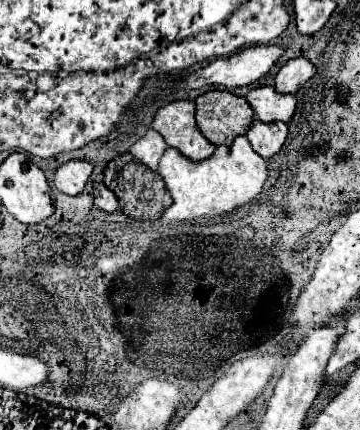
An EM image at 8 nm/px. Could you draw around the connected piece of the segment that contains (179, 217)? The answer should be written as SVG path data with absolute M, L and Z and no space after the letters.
M237 137L231 147L217 147L215 153L201 161L193 163L179 155L177 149L167 149L159 163L159 175L165 181L165 187L169 189L173 197L173 205L163 213L165 219L171 221L189 221L197 217L213 217L227 213L235 207L241 207L249 201L253 201L261 189L263 183L269 177L267 161L261 159L249 145L245 137Z

